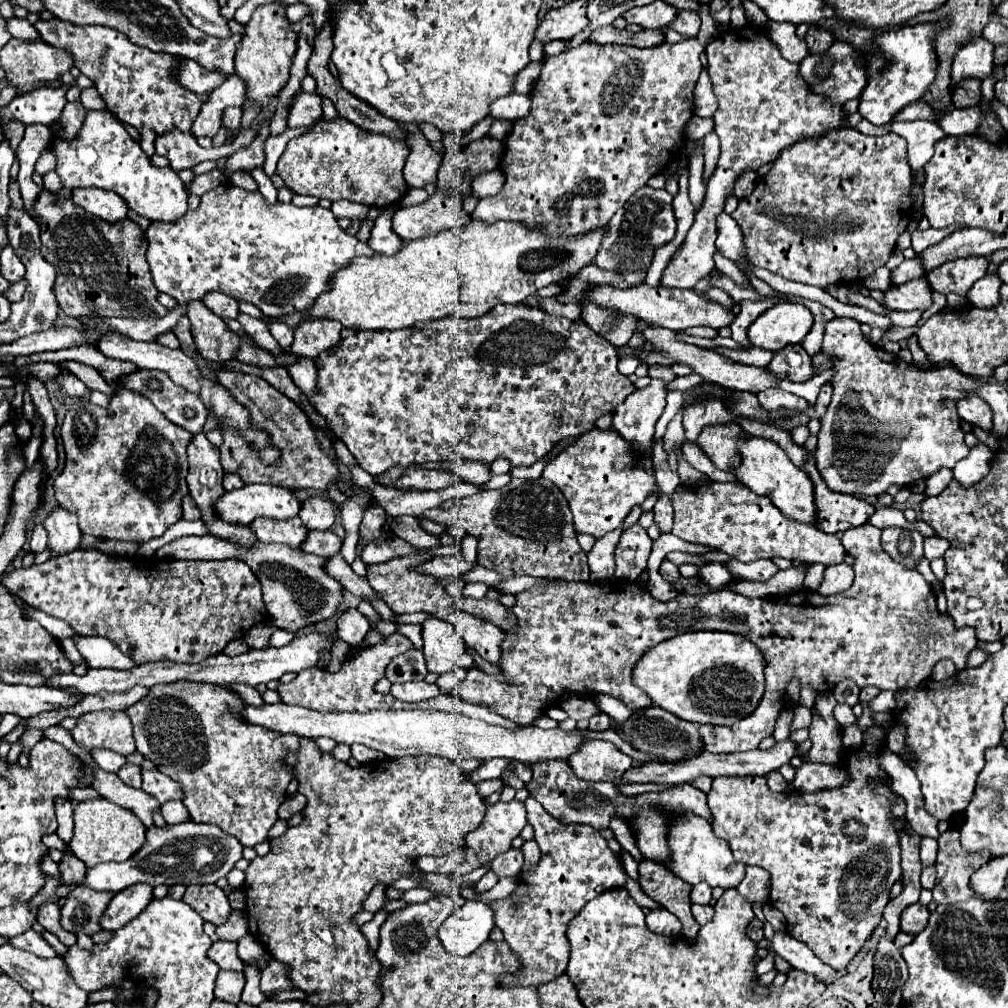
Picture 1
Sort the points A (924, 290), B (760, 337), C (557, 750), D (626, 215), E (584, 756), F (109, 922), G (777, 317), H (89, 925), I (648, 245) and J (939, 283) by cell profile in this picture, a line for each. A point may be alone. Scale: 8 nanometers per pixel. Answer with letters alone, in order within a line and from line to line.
A
B G
C
D I
E
F
H
J

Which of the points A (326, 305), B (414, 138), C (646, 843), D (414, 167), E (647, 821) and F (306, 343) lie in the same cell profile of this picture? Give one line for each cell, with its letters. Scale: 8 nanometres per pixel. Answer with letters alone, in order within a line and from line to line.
A
B D
C E
F

